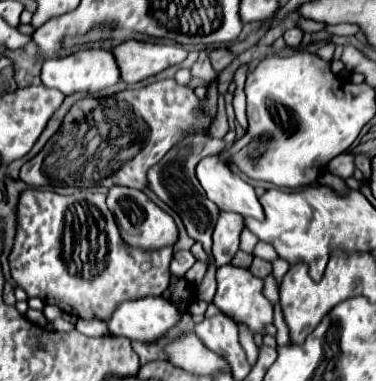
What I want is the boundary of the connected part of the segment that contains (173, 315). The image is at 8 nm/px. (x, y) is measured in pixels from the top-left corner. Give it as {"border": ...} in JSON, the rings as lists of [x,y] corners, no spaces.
{"border":[[[148,296],[132,302],[122,302],[108,320],[108,330],[114,336],[124,336],[144,344],[162,338],[180,322],[180,310],[162,296]]]}

